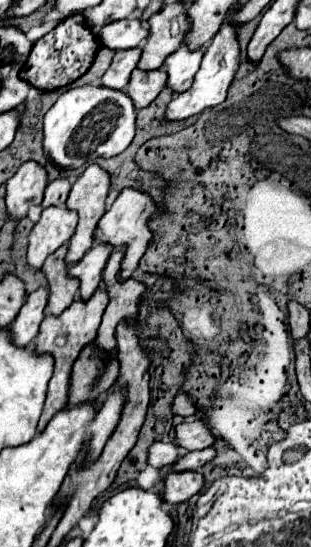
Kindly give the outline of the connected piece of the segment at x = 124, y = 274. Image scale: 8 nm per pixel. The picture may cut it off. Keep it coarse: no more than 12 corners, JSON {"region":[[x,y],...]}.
{"region":[[126,188],[98,222],[96,240],[124,248],[120,282],[138,268],[156,204]]}

